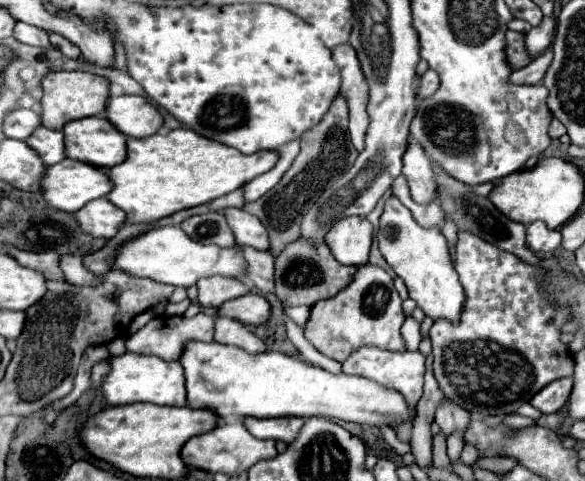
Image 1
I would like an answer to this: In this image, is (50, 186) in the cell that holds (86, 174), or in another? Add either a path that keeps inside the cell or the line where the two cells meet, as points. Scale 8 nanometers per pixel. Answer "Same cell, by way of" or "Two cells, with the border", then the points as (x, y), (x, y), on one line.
Same cell, by way of (79, 171)

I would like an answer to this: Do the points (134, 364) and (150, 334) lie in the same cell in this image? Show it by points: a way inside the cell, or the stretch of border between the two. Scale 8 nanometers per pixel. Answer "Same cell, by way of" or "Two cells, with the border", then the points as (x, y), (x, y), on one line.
Two cells, with the border (127, 352), (133, 352), (143, 355), (154, 355), (157, 357), (162, 357), (165, 361), (180, 361)

